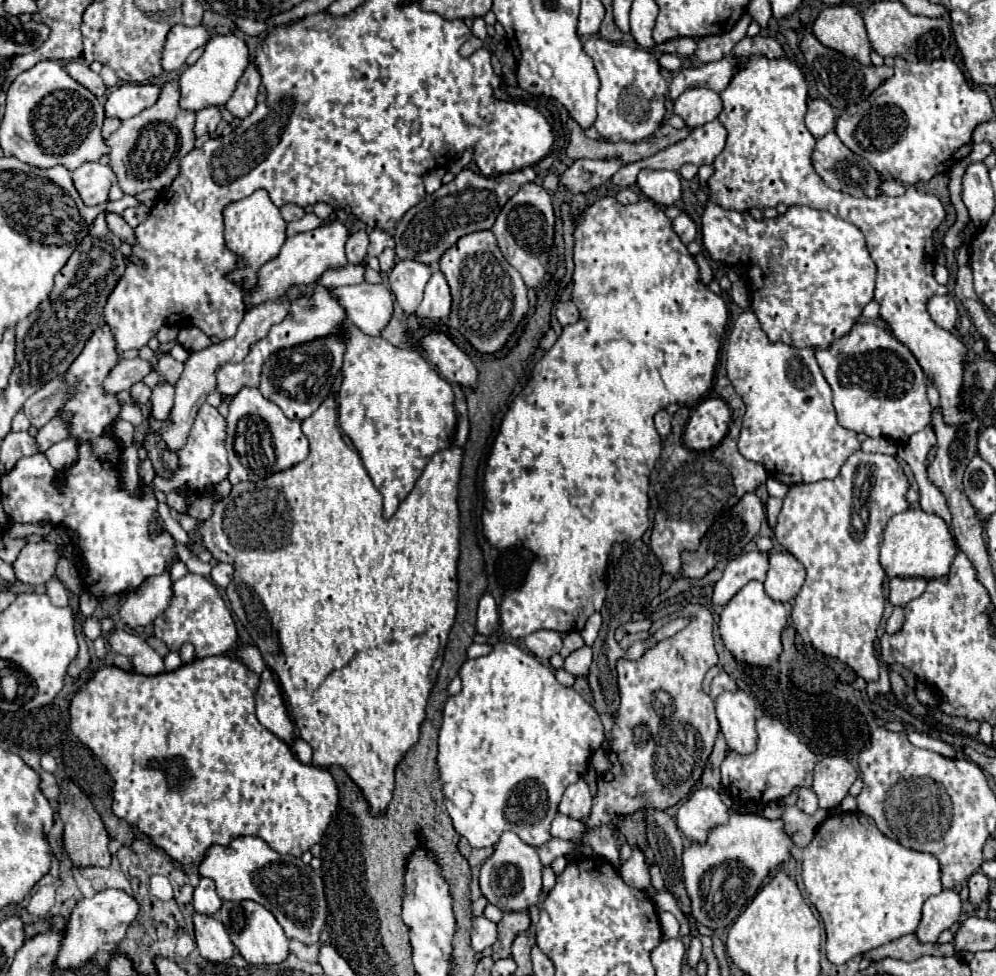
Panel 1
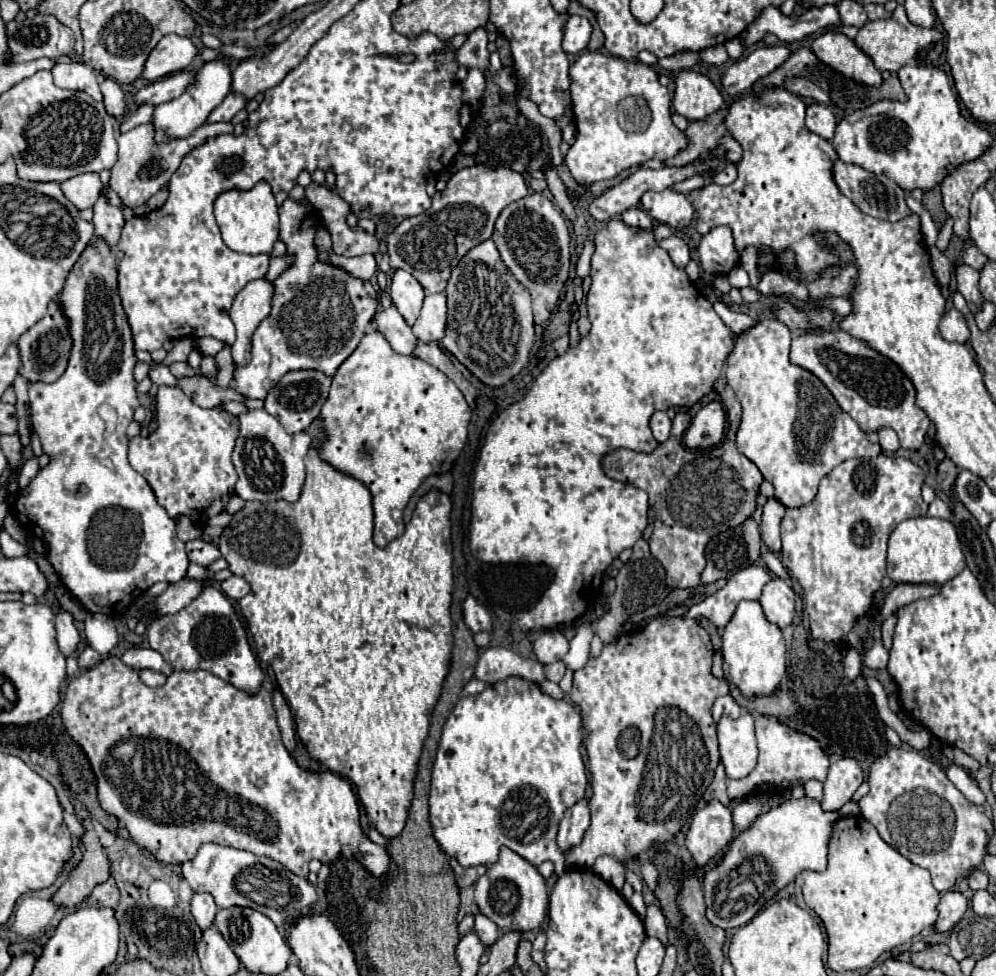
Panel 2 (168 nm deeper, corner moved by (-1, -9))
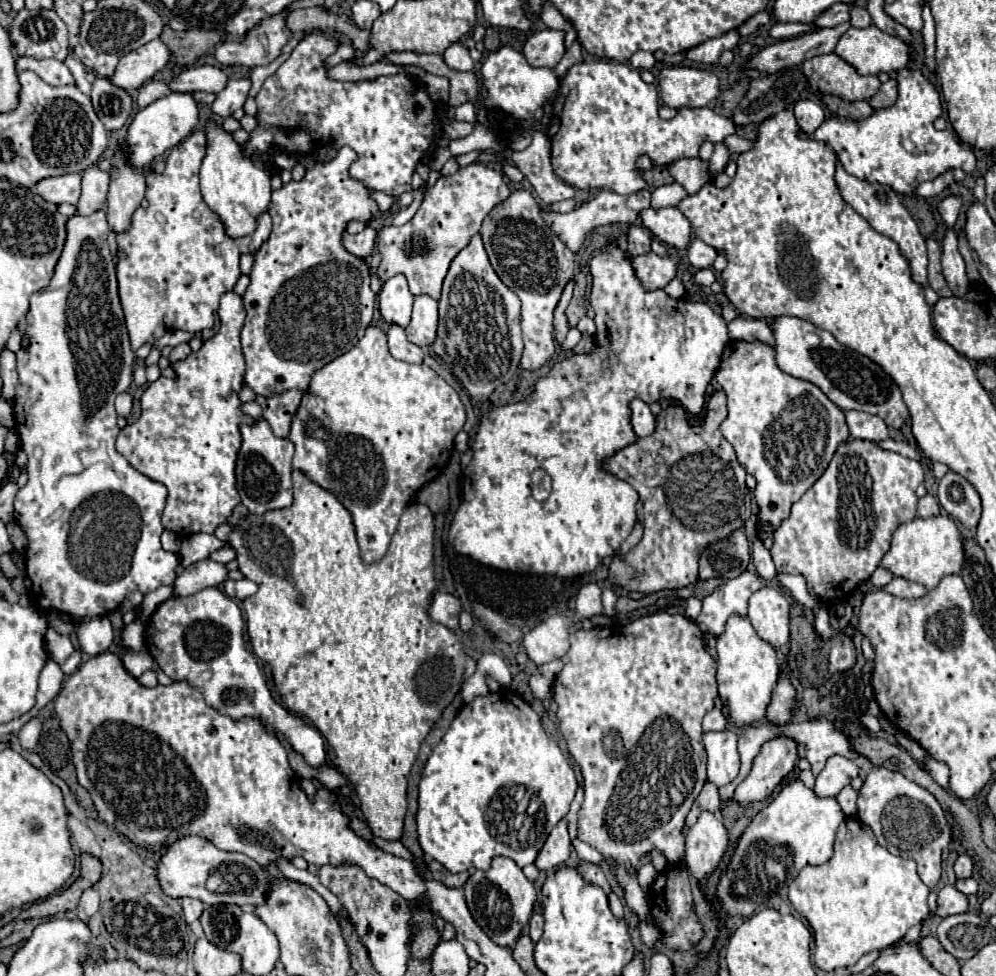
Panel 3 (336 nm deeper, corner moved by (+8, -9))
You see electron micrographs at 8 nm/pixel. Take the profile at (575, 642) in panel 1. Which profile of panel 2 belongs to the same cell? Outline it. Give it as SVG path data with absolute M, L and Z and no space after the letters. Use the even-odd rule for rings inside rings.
M554 662L554 664L548 664L548 666L544 666L546 680L550 680L550 682L556 682L556 684L562 680L564 672L566 672L566 666L564 666L562 662Z

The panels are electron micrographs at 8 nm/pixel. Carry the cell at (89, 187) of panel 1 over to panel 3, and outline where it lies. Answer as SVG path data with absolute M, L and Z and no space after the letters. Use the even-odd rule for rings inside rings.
M81 174L45 178L37 182L35 192L53 204L77 204L81 196Z

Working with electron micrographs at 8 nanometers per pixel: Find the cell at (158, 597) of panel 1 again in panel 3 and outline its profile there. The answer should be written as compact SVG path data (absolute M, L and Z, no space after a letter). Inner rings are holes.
M201 560L187 566L173 582L173 596L191 596L203 588L219 586L225 582L227 570L223 564L213 560Z

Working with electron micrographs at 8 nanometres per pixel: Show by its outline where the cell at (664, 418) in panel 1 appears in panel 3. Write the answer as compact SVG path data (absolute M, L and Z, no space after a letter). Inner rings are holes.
M631 400L631 424L633 424L633 430L637 436L651 436L655 432L655 416L653 412L649 410L649 406L641 400Z

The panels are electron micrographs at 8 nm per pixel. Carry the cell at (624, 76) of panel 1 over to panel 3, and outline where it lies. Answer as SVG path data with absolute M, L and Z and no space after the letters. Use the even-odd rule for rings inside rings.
M589 60L573 64L565 76L561 76L559 94L553 102L555 116L549 126L551 140L551 162L555 174L573 188L591 190L591 188L609 188L617 194L637 192L647 186L639 184L639 178L633 180L635 162L639 156L649 156L653 164L665 166L683 156L697 156L699 148L709 140L711 144L721 142L735 132L733 122L727 116L715 114L709 106L705 108L681 108L673 120L662 120L657 114L658 92L653 84L645 84L639 76L639 70L631 64L615 60Z

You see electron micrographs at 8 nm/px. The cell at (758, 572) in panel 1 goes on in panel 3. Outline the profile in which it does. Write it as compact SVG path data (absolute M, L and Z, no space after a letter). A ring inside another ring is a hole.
M743 572L737 578L727 580L701 600L703 610L697 618L697 626L707 634L719 636L725 630L725 622L731 614L747 614L749 596L761 586L761 578L751 572Z

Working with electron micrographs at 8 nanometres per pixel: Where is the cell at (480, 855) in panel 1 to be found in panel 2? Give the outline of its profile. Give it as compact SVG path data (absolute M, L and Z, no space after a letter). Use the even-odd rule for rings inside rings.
M454 858L448 862L450 868L454 870L454 878L456 878L456 884L458 888L464 888L464 886L472 886L488 868L486 866L472 866L472 868L462 868Z

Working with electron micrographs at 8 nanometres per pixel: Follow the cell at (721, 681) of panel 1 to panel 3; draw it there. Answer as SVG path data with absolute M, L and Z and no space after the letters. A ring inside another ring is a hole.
M713 708L705 714L703 718L703 732L709 732L709 730L725 730L727 726L727 720L723 716L723 712L719 708Z

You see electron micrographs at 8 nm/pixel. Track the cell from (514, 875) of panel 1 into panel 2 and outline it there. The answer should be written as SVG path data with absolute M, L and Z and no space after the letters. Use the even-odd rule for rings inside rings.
M500 848L500 858L476 882L474 896L480 912L502 932L528 932L542 924L548 912L548 888L540 872L510 848Z

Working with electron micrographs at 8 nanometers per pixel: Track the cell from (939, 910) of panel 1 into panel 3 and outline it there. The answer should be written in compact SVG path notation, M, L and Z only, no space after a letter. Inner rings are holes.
M945 886L937 894L937 916L947 918L953 914L967 912L967 896L961 894L955 886Z

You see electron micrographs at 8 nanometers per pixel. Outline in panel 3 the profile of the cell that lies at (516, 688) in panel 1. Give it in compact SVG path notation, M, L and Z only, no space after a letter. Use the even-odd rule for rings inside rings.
M501 688L497 692L489 692L485 696L477 696L473 702L465 704L461 708L461 712L457 714L457 718L453 718L449 730L445 732L445 736L439 740L439 744L433 748L423 774L421 774L421 782L419 782L419 810L417 810L417 832L419 832L419 844L423 848L423 852L431 858L435 858L437 862L441 862L449 872L465 872L469 868L477 868L477 870L487 870L491 866L491 860L495 856L507 856L511 860L517 862L519 868L533 864L539 850L543 848L549 832L553 830L553 826L567 816L569 812L569 804L573 802L577 790L577 778L575 772L569 764L569 760L563 756L559 744L545 734L543 730L543 722L541 716L533 710L533 706L529 702L525 702L517 692L509 690L509 688Z

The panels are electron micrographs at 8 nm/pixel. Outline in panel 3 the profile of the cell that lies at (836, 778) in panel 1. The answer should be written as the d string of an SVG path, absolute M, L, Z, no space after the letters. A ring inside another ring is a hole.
M831 756L815 782L815 794L819 798L835 798L853 778L857 778L857 766L845 756Z

